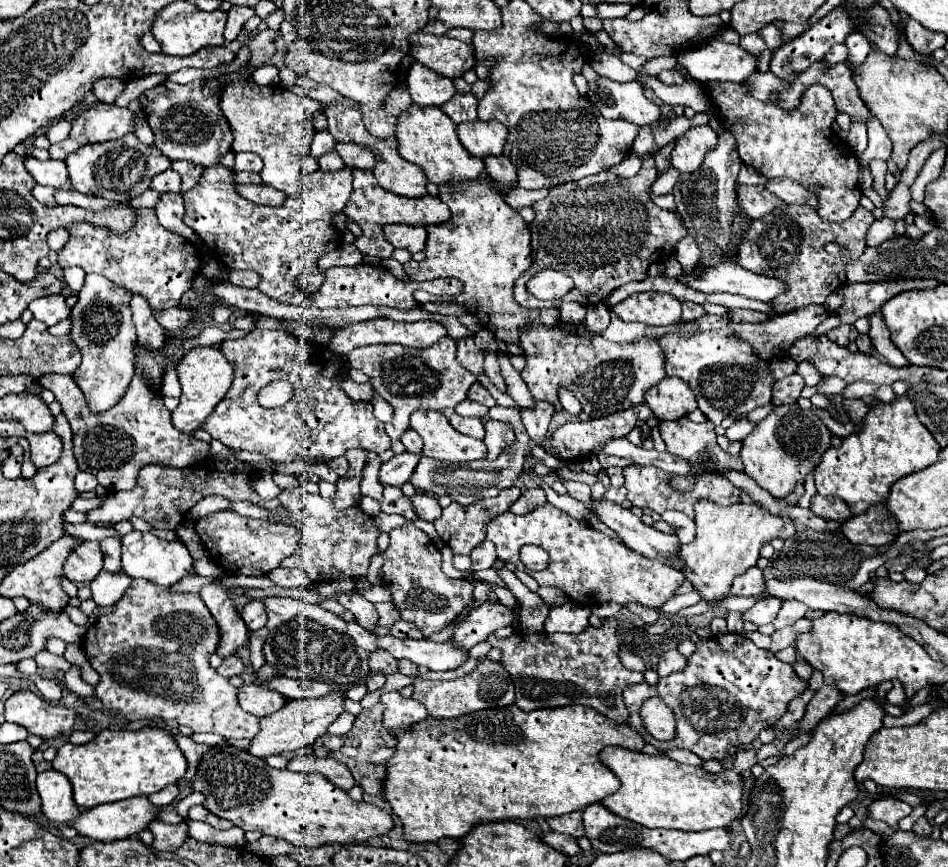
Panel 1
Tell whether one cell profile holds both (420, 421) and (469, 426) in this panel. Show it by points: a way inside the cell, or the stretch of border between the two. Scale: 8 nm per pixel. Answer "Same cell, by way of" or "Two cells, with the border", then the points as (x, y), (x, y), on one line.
Two cells, with the border (449, 419), (450, 424), (458, 432), (461, 432), (466, 436), (471, 436), (475, 439), (483, 439)

